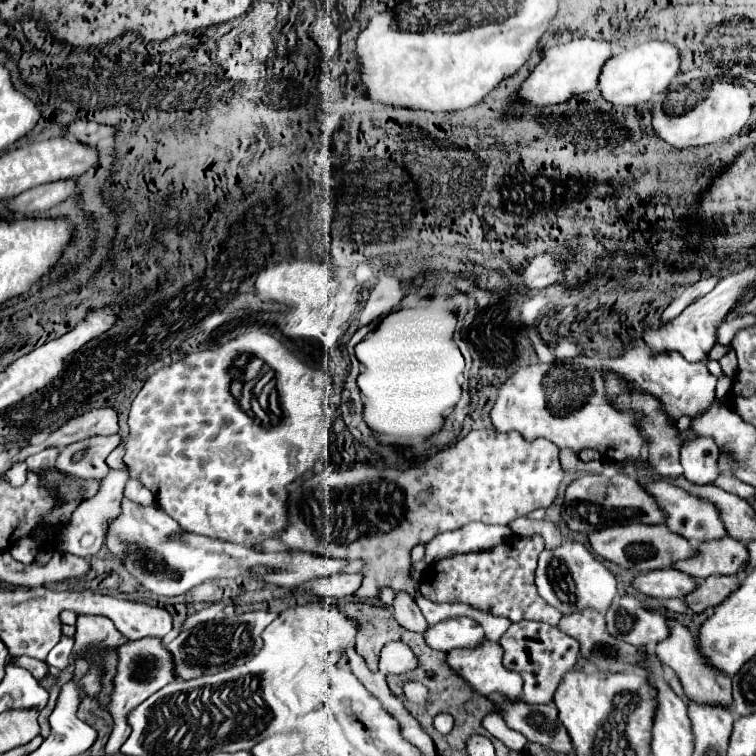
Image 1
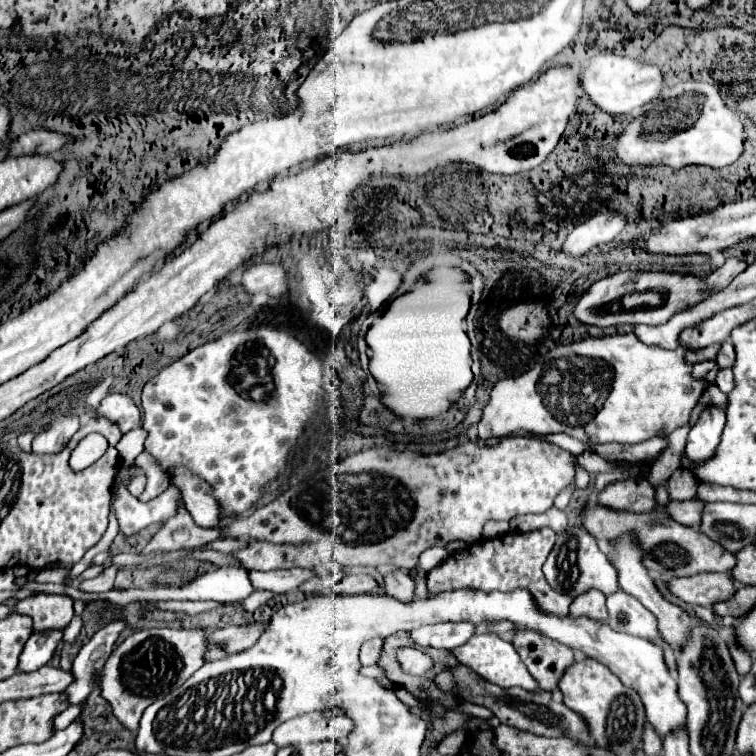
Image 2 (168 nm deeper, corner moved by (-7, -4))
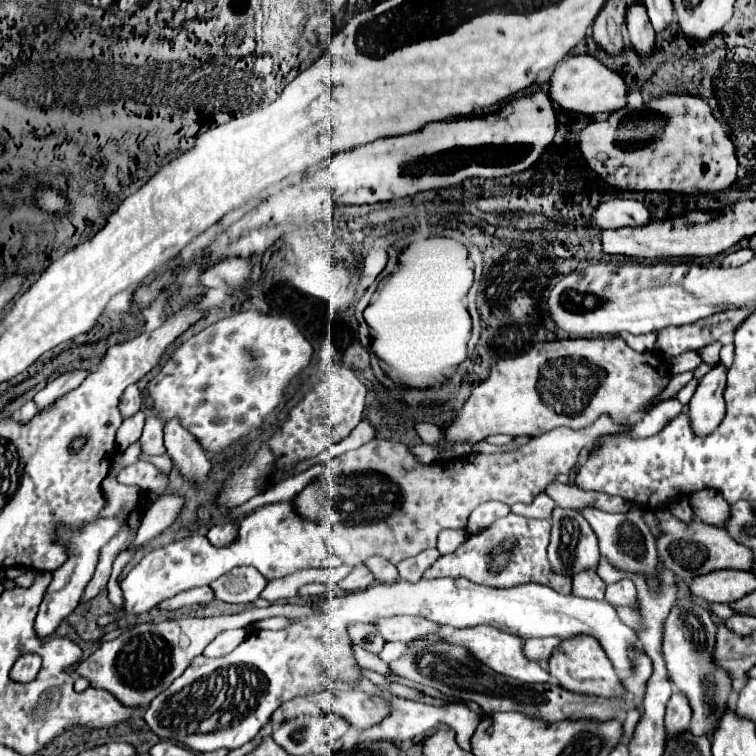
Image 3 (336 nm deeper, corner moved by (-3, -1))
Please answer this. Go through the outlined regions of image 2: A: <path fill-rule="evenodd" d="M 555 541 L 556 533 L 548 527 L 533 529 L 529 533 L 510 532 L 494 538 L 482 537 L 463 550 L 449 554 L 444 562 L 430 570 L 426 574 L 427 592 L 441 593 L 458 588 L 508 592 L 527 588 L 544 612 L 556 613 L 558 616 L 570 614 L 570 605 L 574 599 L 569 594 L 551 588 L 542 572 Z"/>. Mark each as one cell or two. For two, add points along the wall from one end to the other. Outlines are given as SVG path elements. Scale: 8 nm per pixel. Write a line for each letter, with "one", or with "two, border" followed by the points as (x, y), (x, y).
A: one

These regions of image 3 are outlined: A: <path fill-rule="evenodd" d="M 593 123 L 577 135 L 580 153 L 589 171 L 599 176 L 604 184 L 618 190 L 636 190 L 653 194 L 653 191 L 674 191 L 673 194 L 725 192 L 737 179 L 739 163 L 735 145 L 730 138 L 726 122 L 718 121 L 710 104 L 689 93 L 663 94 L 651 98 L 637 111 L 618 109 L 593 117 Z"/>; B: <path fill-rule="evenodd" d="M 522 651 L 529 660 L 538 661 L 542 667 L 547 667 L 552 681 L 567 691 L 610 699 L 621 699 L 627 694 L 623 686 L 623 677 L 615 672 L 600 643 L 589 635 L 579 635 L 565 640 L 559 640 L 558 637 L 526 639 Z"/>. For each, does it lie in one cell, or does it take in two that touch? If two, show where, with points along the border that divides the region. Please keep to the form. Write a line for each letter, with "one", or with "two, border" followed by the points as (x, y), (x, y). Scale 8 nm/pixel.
A: one
B: two, border (562, 640), (548, 658), (547, 666)

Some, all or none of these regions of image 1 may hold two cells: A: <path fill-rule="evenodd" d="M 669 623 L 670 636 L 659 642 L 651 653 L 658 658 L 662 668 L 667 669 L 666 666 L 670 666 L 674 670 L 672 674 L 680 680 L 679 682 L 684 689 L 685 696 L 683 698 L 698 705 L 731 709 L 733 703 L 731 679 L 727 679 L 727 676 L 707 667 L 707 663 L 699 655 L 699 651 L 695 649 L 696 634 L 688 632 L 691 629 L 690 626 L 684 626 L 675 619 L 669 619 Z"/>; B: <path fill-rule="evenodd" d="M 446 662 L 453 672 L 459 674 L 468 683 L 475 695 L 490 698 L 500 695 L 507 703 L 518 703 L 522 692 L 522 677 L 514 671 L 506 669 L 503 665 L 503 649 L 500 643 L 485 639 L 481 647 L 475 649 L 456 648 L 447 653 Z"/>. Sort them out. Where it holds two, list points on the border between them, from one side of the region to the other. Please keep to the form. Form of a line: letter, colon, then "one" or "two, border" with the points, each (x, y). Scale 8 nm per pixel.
A: one
B: one

